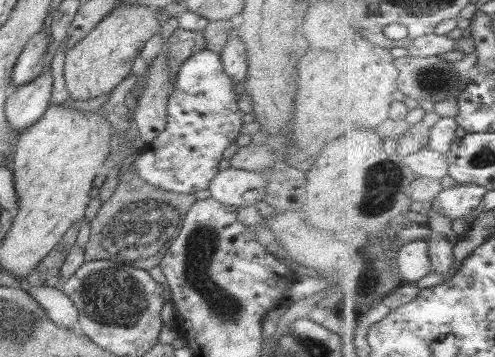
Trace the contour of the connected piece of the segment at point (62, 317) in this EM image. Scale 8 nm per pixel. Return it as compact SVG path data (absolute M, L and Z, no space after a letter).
M42 285L31 287L28 292L57 327L73 329L73 325L78 323L78 309L60 289Z

